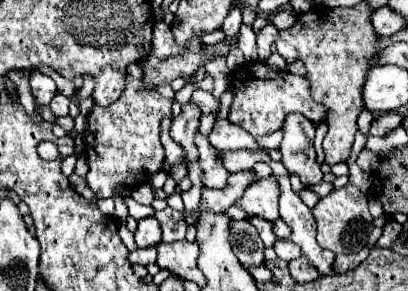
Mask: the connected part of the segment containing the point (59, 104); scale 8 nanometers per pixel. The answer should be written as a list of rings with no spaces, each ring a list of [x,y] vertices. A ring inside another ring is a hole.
[[[58,92],[50,102],[50,110],[54,112],[54,116],[68,116],[68,104],[70,100]]]

